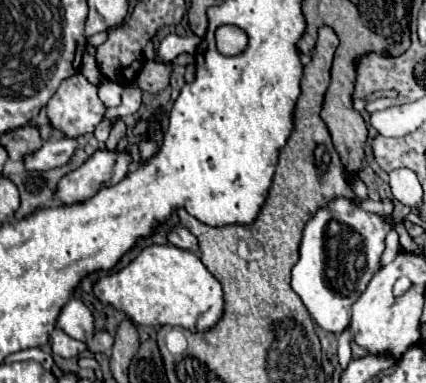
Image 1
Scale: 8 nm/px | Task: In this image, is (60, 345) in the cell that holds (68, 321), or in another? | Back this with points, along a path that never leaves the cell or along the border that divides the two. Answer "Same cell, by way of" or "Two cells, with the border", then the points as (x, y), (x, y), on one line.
Two cells, with the border (57, 326), (60, 327), (60, 329), (62, 329), (64, 333), (70, 335), (70, 337), (73, 337), (78, 341), (86, 342)

